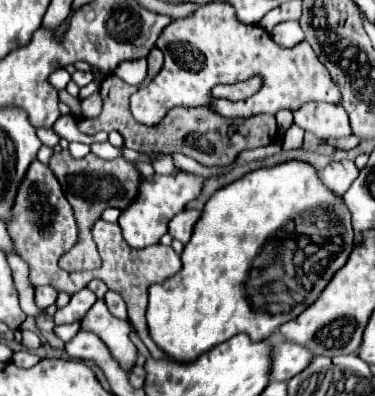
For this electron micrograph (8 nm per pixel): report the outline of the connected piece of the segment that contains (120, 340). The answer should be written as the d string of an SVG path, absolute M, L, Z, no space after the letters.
M99 299L89 309L85 319L81 321L81 329L97 333L103 339L103 343L107 343L107 347L111 347L111 353L115 353L119 363L123 363L123 367L127 367L127 371L131 369L131 365L135 363L135 357L137 357L137 347L129 339L131 325L127 319L113 317L107 311L103 299Z

